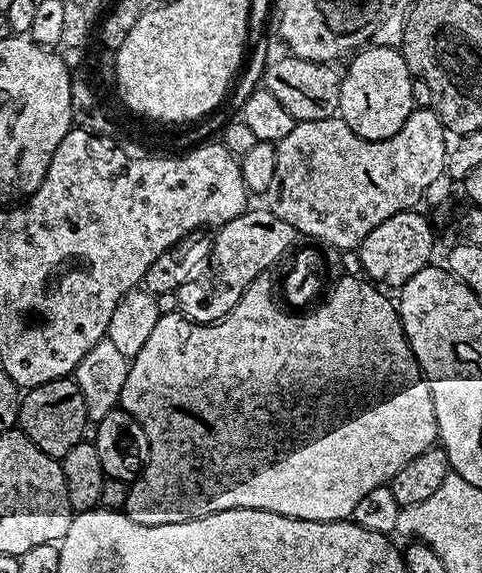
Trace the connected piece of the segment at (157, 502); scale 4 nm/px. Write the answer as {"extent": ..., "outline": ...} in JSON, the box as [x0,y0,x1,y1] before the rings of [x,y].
{"extent":[119,271,437,526],"outline":[[[271,271],[258,274],[258,278],[254,278],[254,282],[250,282],[247,290],[240,293],[233,303],[237,304],[233,306],[232,313],[225,320],[224,317],[217,319],[214,324],[194,324],[180,315],[179,311],[165,311],[154,325],[146,346],[142,346],[142,350],[131,357],[119,407],[140,423],[142,430],[146,430],[148,439],[148,460],[144,463],[139,478],[131,481],[128,501],[123,506],[123,511],[134,522],[142,522],[146,526],[162,526],[235,508],[261,508],[274,514],[314,522],[347,520],[365,494],[370,494],[370,490],[375,488],[385,487],[392,481],[394,474],[406,466],[406,462],[414,462],[418,454],[437,443],[434,398],[416,355],[408,344],[397,305],[393,301],[391,304],[375,283],[360,276],[344,274],[337,284],[335,281],[331,285],[326,299],[319,306],[303,314],[279,312],[272,301],[272,275]]]}

